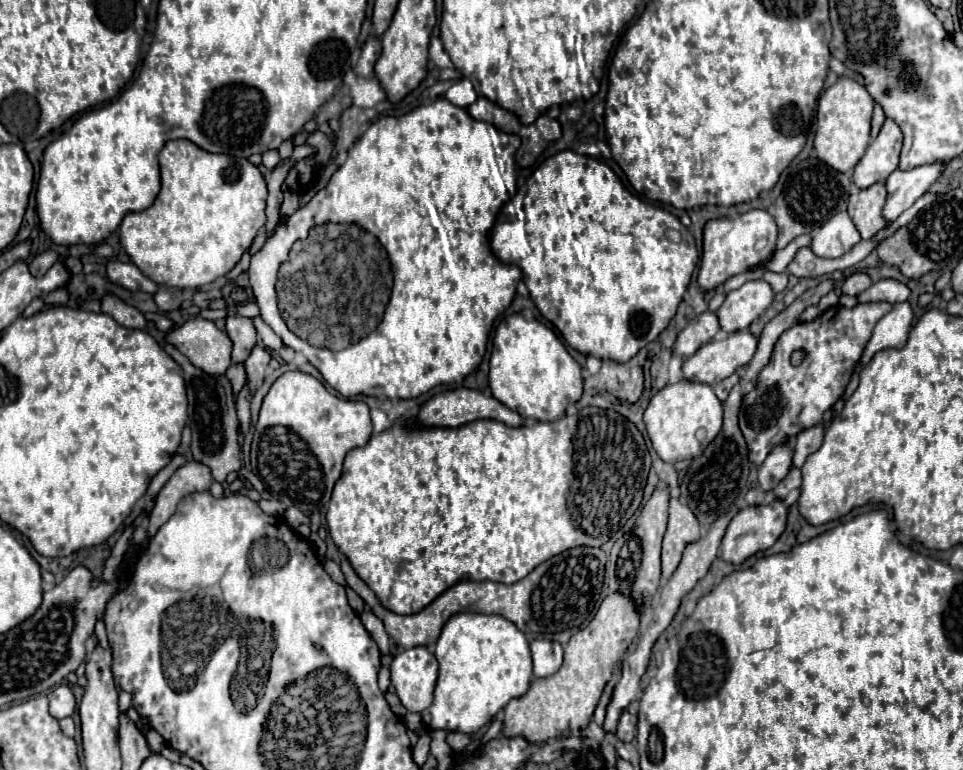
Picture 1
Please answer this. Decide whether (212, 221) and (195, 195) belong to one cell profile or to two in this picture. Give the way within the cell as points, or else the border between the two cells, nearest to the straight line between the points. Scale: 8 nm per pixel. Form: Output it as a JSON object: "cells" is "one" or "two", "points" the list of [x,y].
{"cells":"one","points":[[201,212]]}

